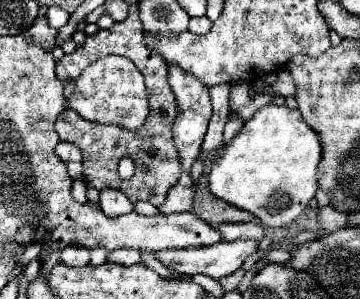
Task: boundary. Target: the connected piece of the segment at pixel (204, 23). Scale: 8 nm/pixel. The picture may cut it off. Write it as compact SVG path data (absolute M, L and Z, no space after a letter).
M193 17L189 21L189 31L195 35L205 35L211 29L211 21L207 17Z

